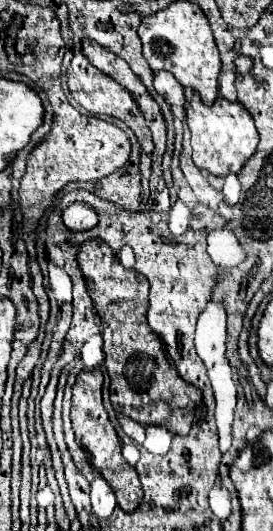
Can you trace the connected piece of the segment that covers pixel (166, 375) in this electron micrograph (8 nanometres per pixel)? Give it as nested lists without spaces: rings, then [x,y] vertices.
[[[88,239],[80,245],[78,265],[84,273],[88,293],[102,319],[106,371],[110,375],[110,399],[118,413],[140,425],[160,425],[176,435],[186,435],[196,409],[202,405],[202,391],[180,379],[166,347],[146,323],[148,289],[144,275],[120,265],[114,251],[102,239]]]

